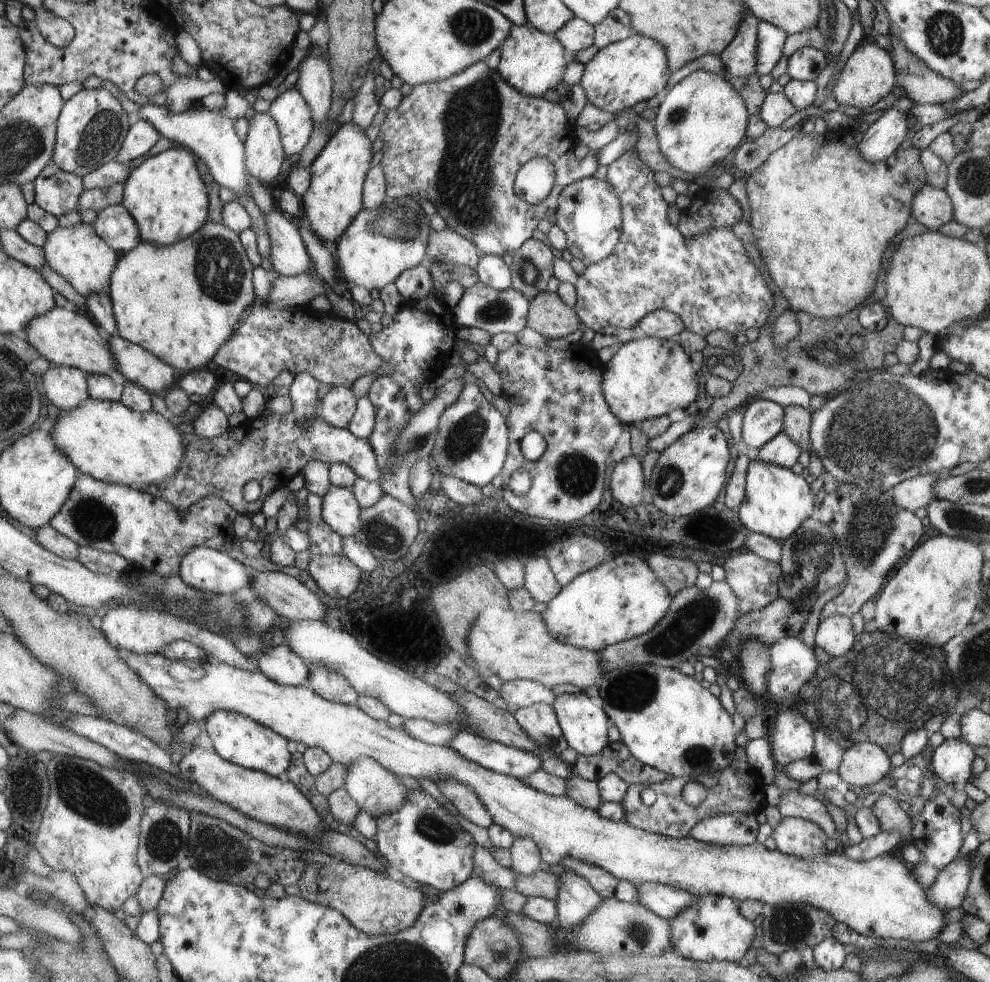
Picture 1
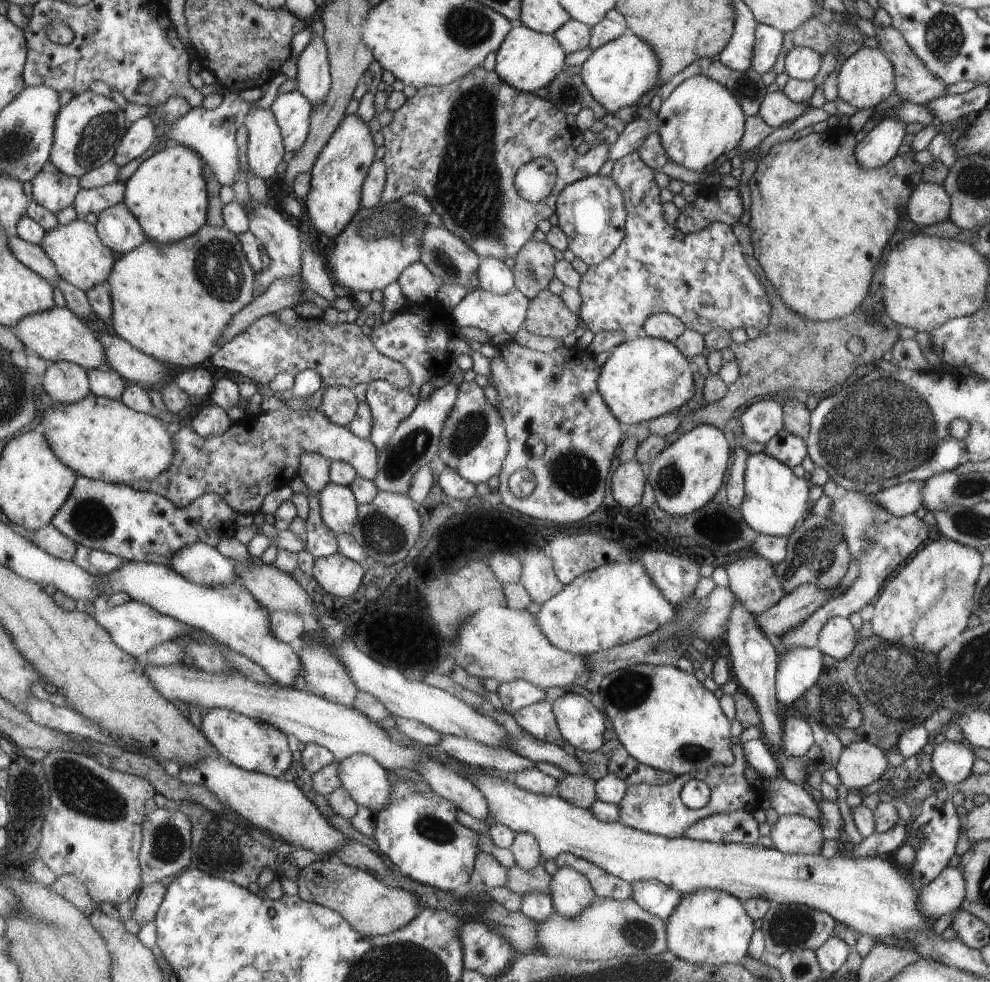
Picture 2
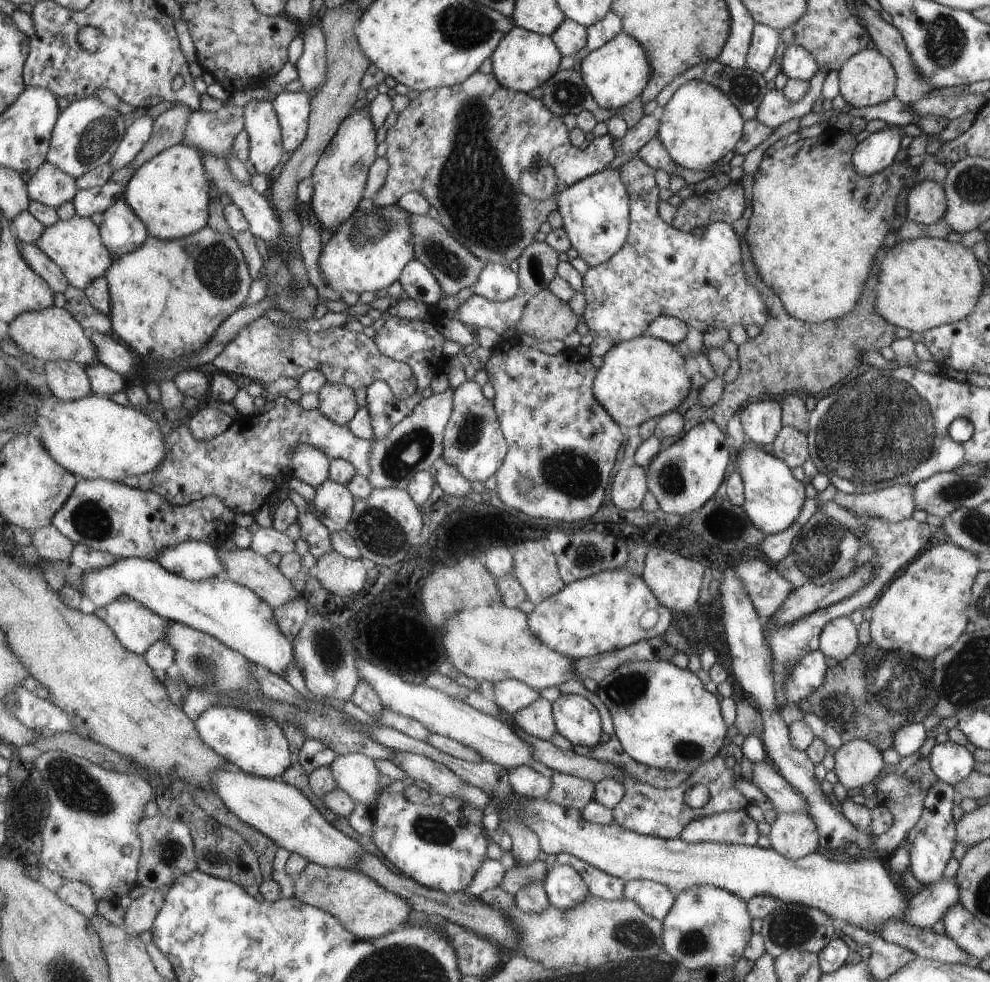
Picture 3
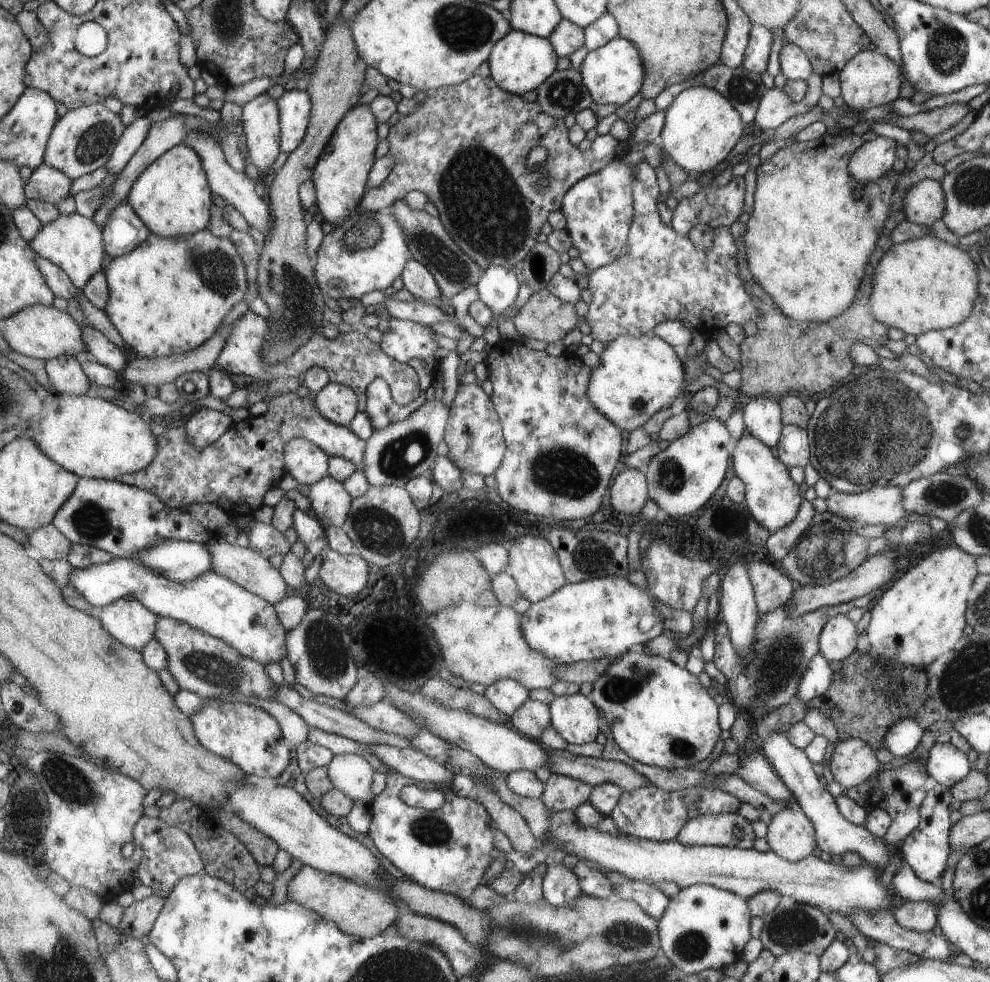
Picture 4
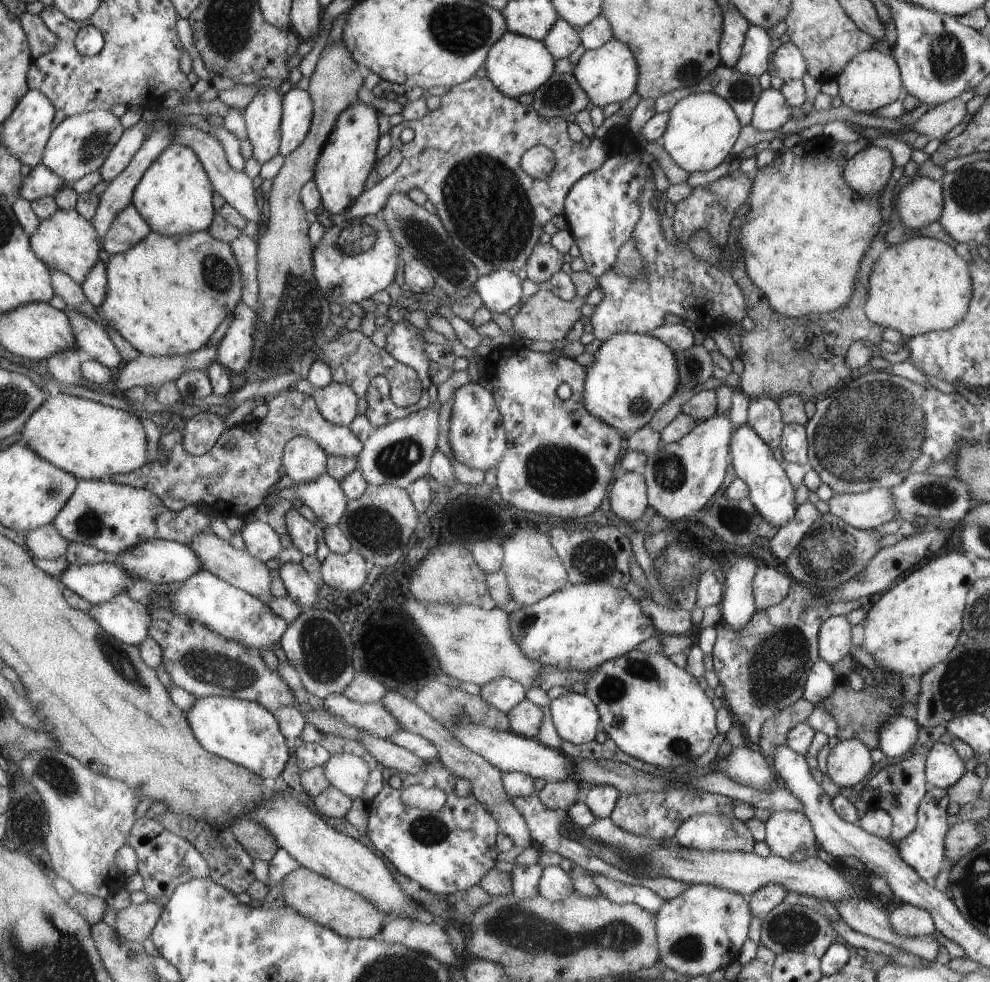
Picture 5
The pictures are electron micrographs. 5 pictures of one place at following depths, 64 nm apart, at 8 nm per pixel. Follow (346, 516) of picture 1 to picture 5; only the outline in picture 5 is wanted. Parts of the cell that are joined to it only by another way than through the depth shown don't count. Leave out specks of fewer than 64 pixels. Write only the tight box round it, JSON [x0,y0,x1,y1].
[266,473,349,526]

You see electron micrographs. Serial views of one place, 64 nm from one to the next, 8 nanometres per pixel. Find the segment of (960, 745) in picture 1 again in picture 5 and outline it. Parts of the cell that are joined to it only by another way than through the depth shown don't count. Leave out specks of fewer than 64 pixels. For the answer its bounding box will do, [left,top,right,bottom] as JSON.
[925,741,966,790]

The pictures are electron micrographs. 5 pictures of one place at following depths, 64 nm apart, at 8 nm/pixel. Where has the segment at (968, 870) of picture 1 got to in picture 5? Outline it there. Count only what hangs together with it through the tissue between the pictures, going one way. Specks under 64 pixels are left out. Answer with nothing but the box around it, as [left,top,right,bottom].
[889,902,935,938]

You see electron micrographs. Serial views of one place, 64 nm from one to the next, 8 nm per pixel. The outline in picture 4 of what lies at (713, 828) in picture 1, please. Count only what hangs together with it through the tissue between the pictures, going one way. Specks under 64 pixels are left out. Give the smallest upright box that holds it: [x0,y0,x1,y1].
[673,813,756,849]

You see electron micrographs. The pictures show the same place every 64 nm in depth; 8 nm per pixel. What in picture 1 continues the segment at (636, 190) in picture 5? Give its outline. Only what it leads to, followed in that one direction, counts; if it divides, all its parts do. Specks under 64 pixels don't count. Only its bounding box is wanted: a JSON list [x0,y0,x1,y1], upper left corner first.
[556,176,622,266]

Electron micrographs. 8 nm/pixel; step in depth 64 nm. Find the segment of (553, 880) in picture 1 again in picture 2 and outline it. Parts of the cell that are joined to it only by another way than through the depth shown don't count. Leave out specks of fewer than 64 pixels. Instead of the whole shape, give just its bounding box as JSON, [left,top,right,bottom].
[506,864,553,896]

